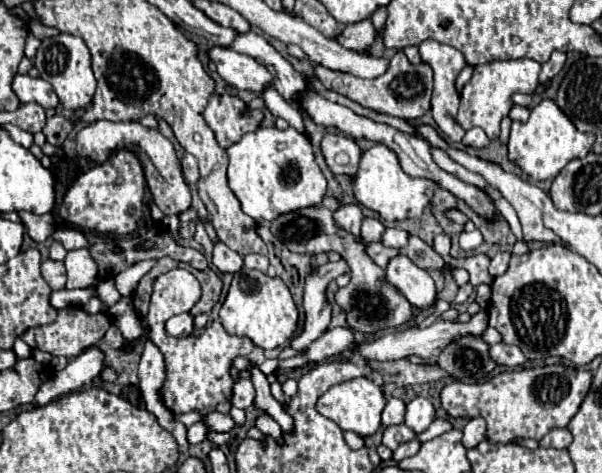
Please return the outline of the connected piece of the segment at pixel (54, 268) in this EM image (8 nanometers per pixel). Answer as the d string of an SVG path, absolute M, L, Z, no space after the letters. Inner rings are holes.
M46 259L46 261L42 263L42 277L46 279L46 283L48 283L54 291L64 289L64 285L66 285L66 269L64 269L64 263Z

